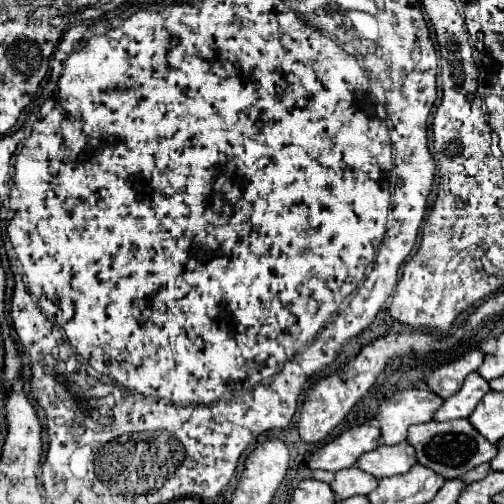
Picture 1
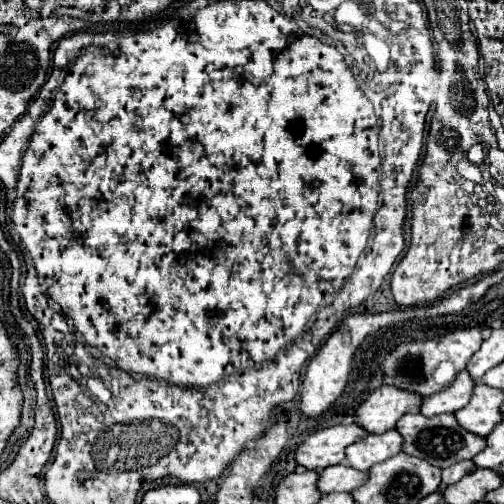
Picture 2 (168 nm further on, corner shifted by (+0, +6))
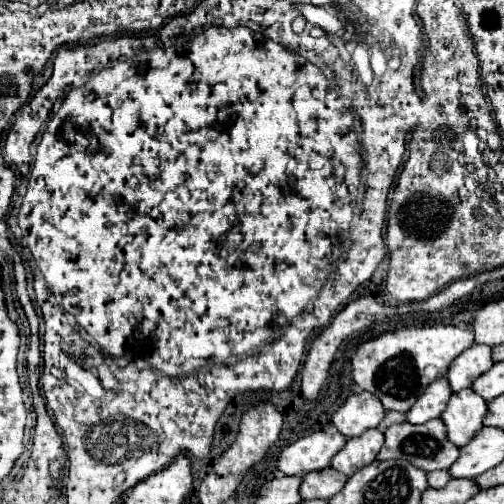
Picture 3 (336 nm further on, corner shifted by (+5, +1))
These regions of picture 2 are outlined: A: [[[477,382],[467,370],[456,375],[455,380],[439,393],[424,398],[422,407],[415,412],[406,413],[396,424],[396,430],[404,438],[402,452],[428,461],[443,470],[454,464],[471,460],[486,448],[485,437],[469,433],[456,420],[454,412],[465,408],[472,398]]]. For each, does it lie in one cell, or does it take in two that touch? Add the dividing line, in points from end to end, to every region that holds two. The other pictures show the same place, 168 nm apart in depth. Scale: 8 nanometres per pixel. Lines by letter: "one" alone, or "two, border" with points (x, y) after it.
A: two, border (417, 411), (426, 416), (445, 412), (453, 414)

